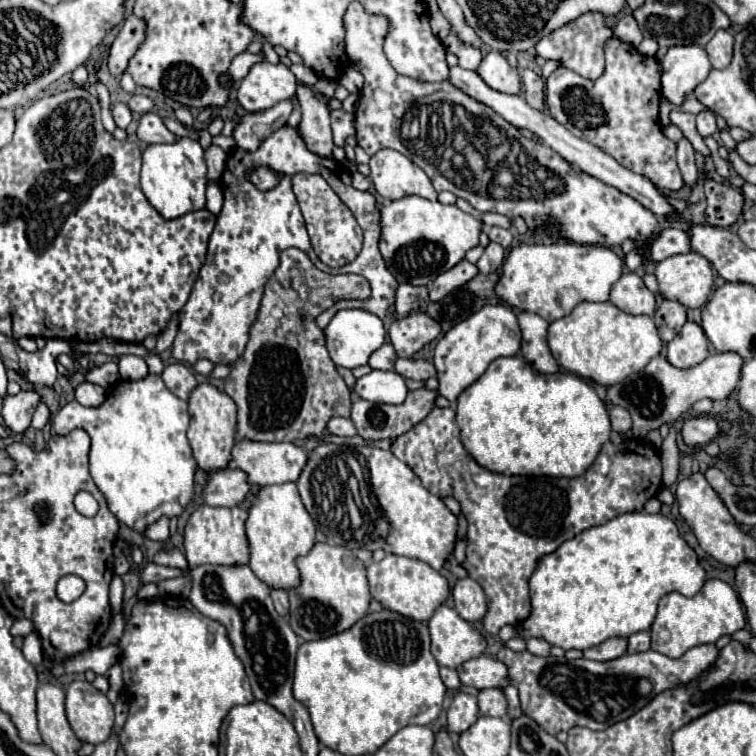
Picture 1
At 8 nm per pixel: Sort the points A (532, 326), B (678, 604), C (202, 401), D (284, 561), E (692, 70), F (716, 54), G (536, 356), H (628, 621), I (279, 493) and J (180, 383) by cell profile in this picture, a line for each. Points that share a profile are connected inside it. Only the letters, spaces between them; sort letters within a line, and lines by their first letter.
A G
B
C
D I
E
F
H
J

